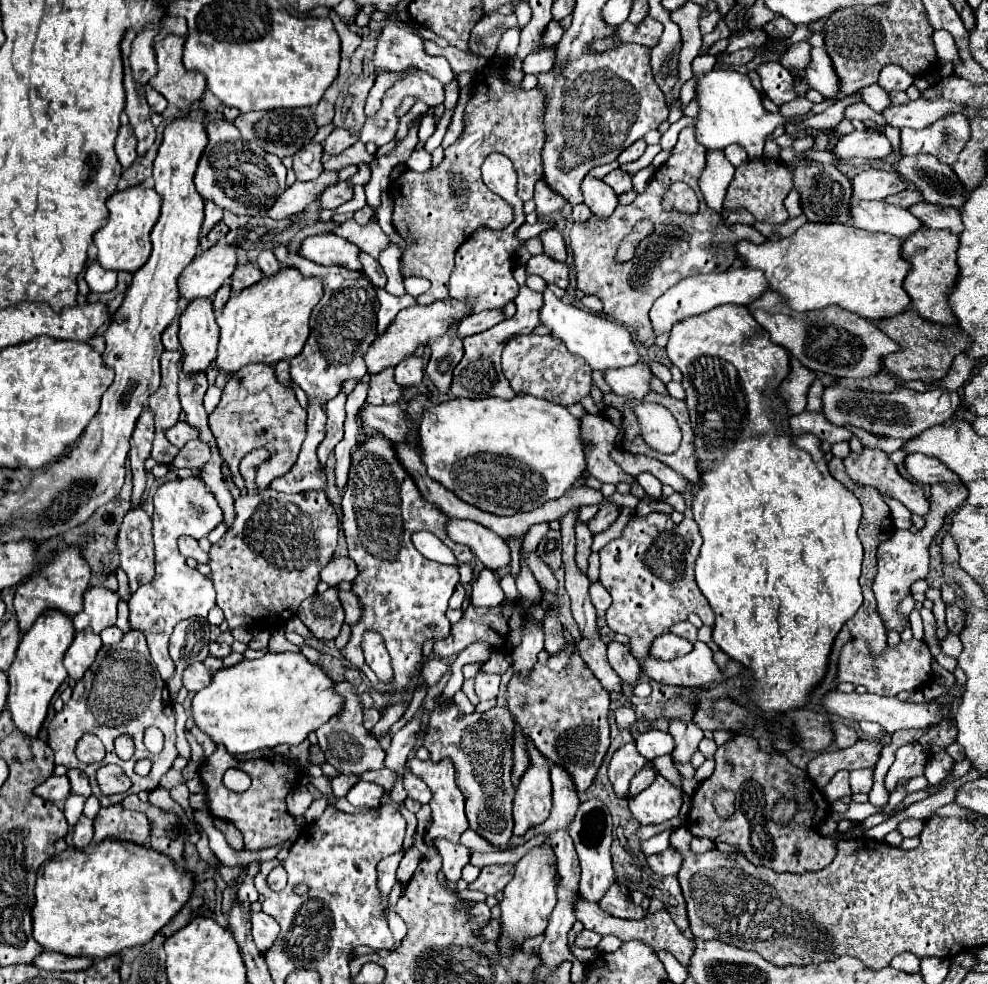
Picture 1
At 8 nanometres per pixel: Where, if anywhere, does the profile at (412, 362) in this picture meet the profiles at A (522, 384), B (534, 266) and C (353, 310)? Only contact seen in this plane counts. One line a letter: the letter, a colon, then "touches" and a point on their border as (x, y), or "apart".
A: apart
B: apart
C: apart

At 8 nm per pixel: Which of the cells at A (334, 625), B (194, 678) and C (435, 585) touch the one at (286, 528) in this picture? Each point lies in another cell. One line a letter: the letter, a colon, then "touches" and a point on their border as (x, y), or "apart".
A: touches (302, 601)
B: apart
C: touches (339, 520)

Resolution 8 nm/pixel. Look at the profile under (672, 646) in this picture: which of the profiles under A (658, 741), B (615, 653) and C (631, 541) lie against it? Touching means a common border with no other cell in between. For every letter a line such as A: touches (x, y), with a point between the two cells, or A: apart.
A: apart
B: apart
C: touches (656, 637)

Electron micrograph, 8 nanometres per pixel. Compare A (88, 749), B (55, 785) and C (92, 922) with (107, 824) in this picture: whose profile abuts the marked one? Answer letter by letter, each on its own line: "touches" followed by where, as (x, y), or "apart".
A: apart
B: apart
C: touches (119, 839)

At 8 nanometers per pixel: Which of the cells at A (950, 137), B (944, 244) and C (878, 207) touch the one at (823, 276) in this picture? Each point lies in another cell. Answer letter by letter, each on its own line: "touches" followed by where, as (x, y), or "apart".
A: apart
B: touches (907, 274)
C: touches (877, 231)

